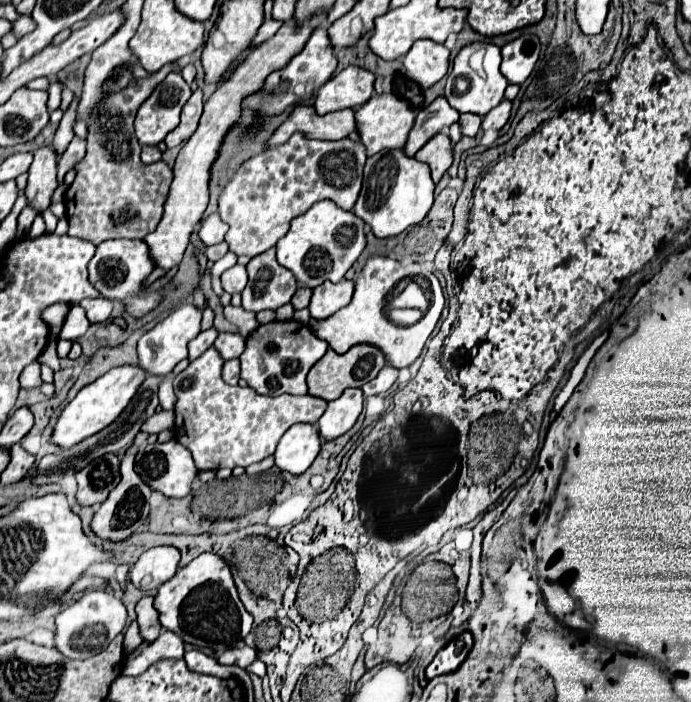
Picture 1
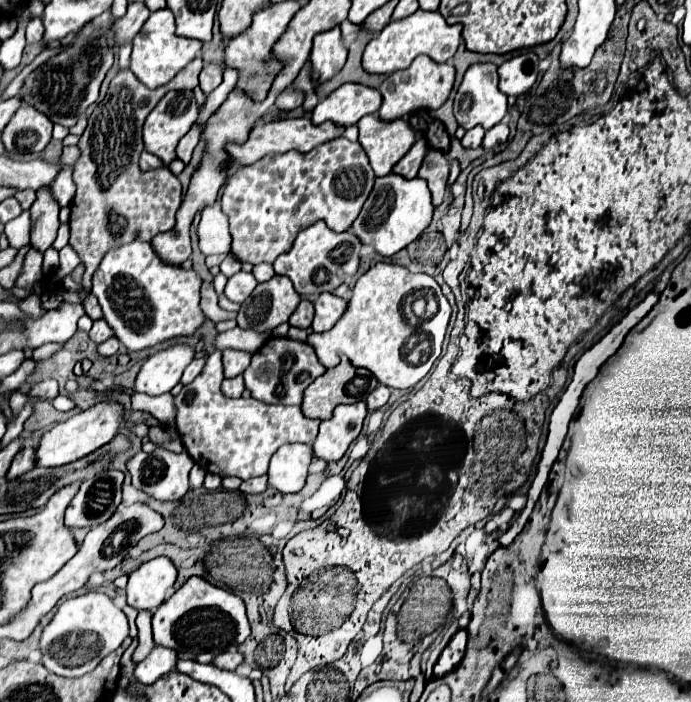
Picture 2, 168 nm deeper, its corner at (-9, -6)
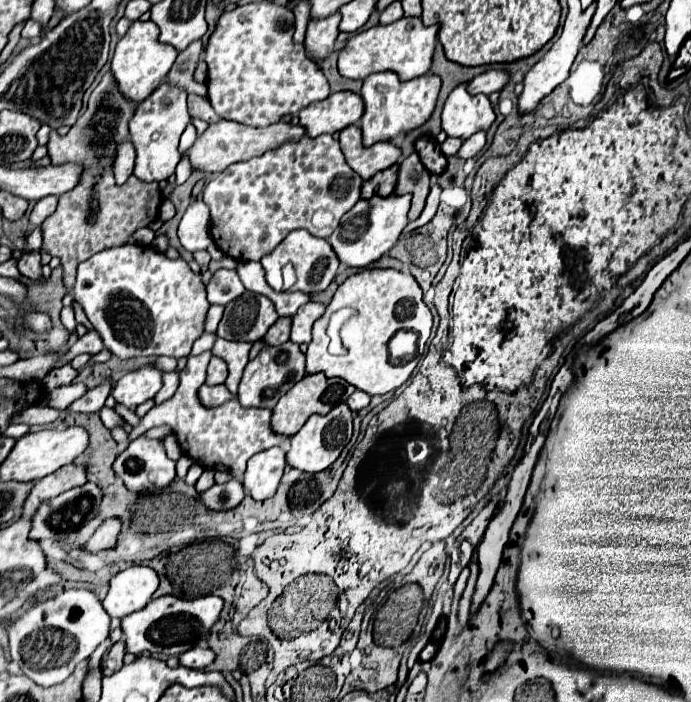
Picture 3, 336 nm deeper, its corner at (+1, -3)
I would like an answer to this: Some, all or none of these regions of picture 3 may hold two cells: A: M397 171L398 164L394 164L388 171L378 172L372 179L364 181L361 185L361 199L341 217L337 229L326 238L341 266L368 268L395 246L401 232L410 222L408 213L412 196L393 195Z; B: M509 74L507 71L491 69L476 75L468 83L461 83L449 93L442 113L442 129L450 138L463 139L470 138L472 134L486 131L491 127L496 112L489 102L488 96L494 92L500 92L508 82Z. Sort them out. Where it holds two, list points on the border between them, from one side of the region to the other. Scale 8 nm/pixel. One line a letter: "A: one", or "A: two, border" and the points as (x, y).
A: two, border (392, 194), (383, 198), (375, 194), (370, 198), (361, 199)
B: two, border (467, 83), (466, 87), (473, 95), (484, 93), (487, 96)

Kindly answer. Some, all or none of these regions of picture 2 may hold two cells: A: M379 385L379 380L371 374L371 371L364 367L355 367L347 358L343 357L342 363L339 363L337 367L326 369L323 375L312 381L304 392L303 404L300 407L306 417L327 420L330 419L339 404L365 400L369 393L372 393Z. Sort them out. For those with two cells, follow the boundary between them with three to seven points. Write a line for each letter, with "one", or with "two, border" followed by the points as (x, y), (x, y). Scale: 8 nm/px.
A: one

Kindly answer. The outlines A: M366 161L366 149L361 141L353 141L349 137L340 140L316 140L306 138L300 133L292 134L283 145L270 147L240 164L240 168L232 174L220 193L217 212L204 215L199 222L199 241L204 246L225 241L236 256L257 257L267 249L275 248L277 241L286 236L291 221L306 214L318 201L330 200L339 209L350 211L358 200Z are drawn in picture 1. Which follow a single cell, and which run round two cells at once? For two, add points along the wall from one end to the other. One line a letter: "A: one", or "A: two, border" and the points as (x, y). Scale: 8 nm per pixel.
A: two, border (217, 212), (219, 217), (228, 226), (224, 236), (225, 240)

